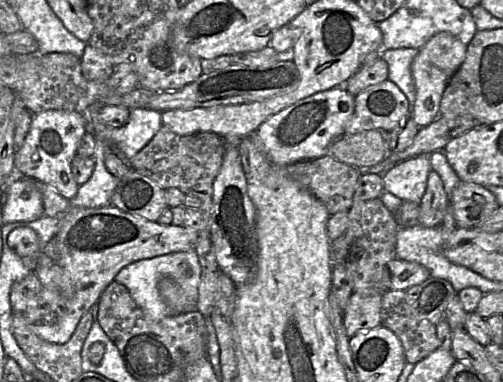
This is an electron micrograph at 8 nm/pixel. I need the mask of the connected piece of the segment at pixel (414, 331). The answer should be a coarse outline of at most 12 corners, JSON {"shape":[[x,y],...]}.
{"shape":[[403,290],[382,294],[381,326],[407,363],[439,348],[435,325],[412,313]]}

